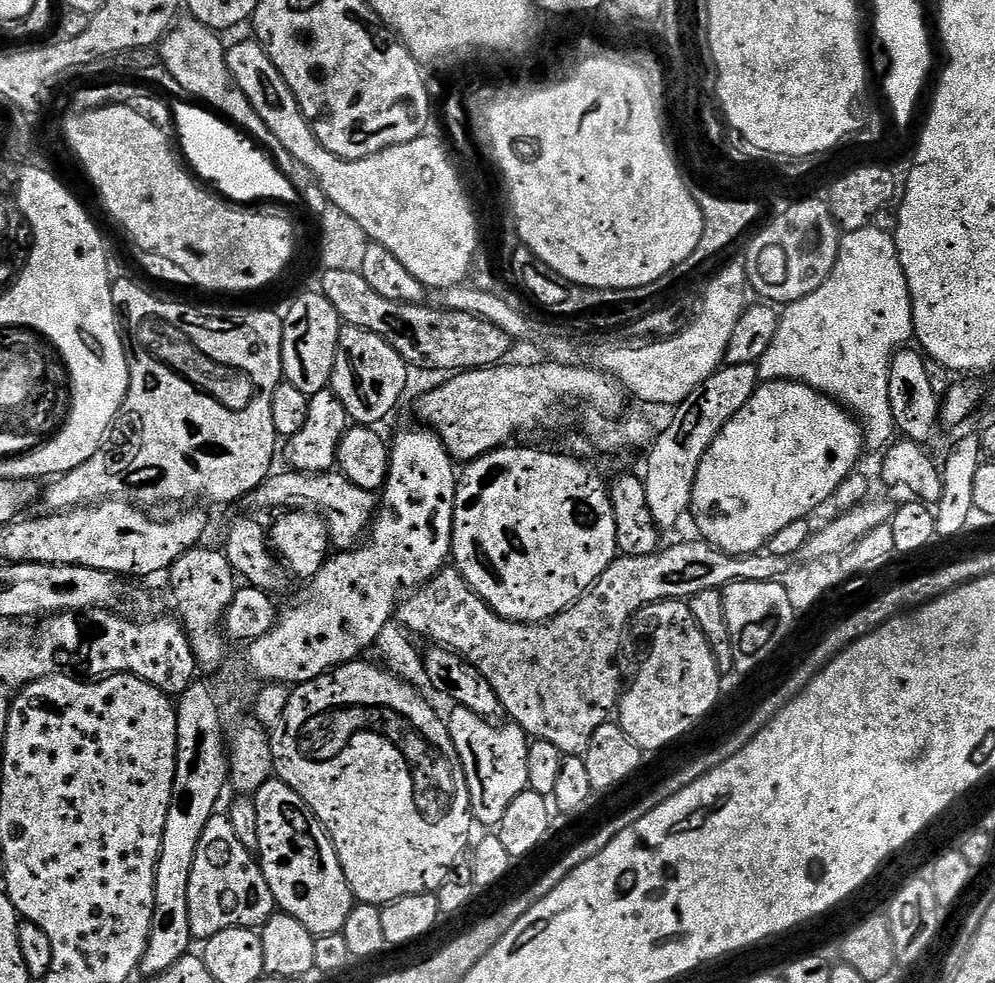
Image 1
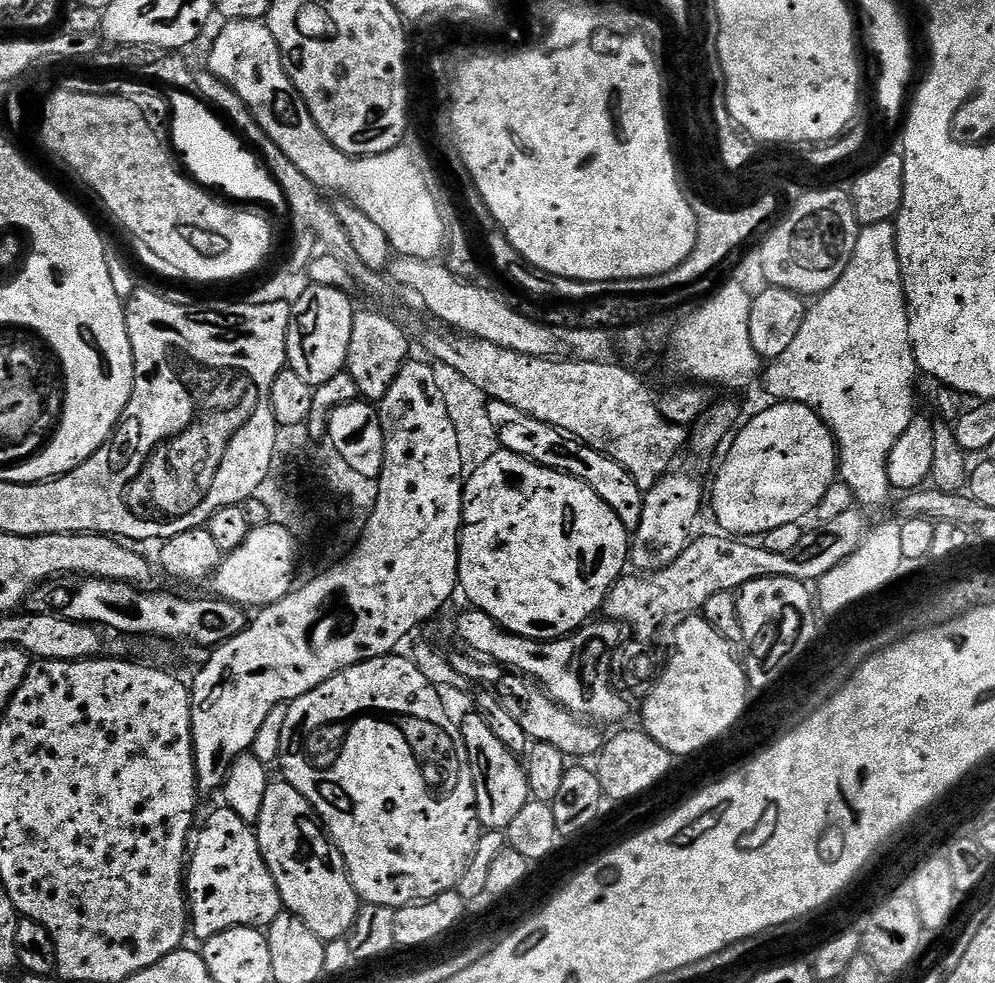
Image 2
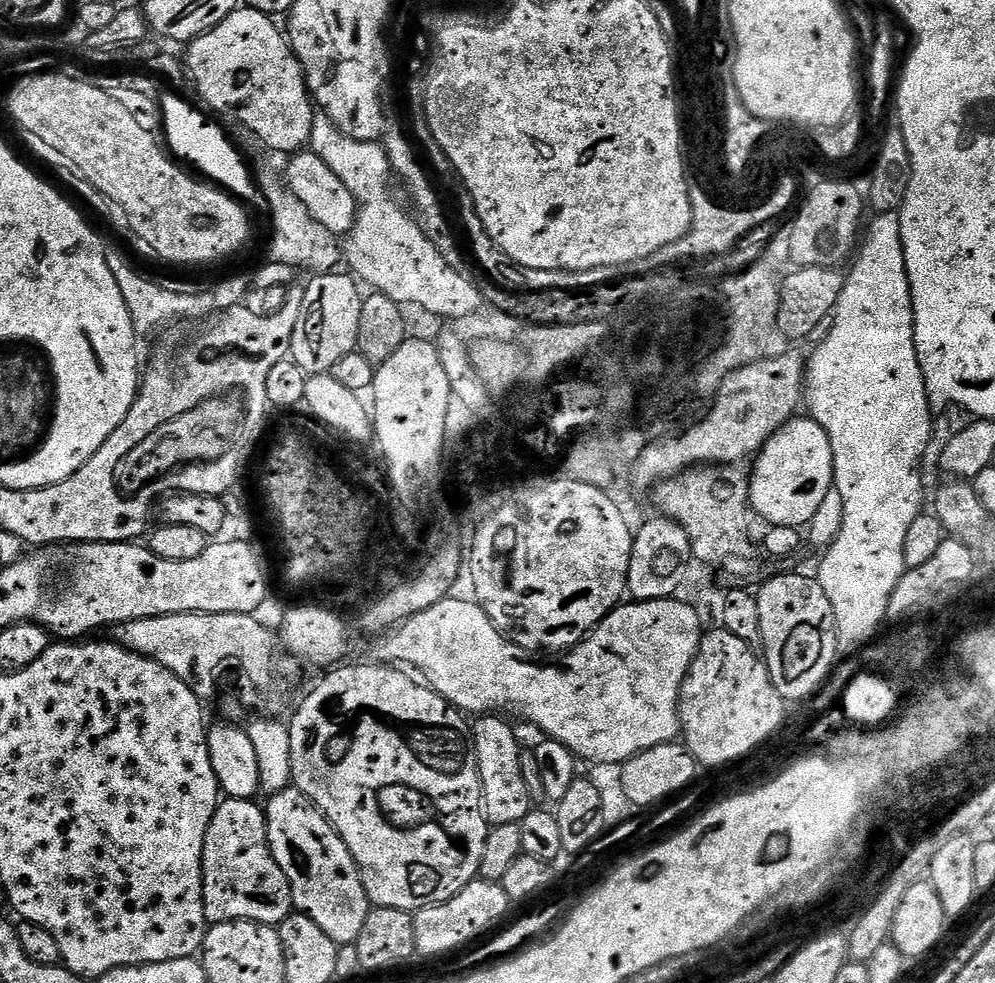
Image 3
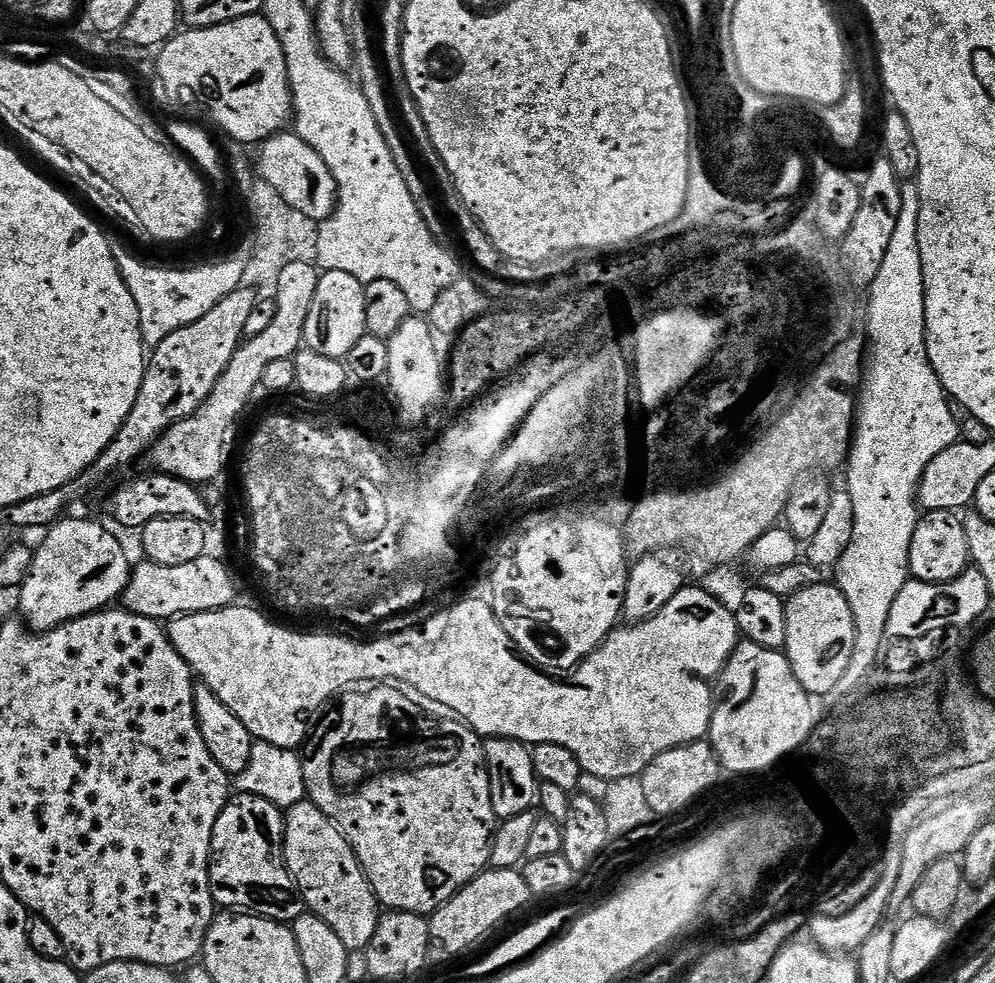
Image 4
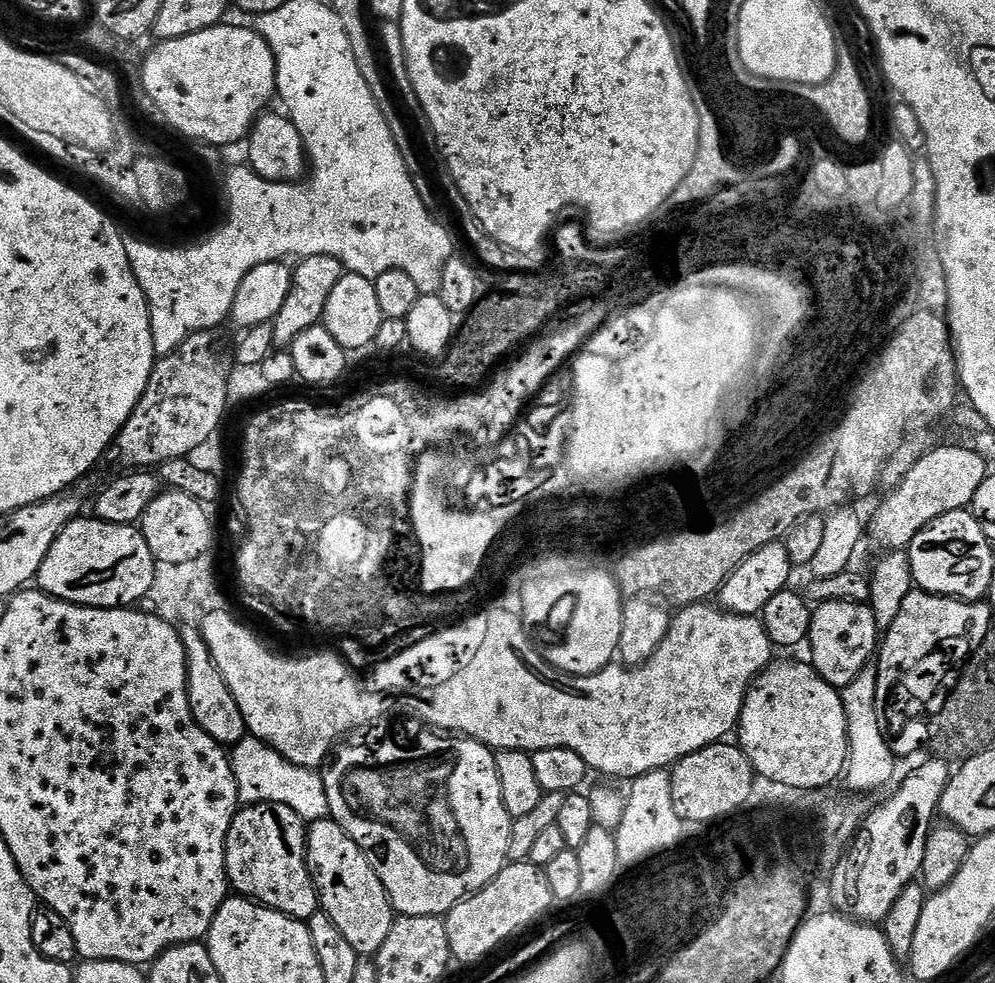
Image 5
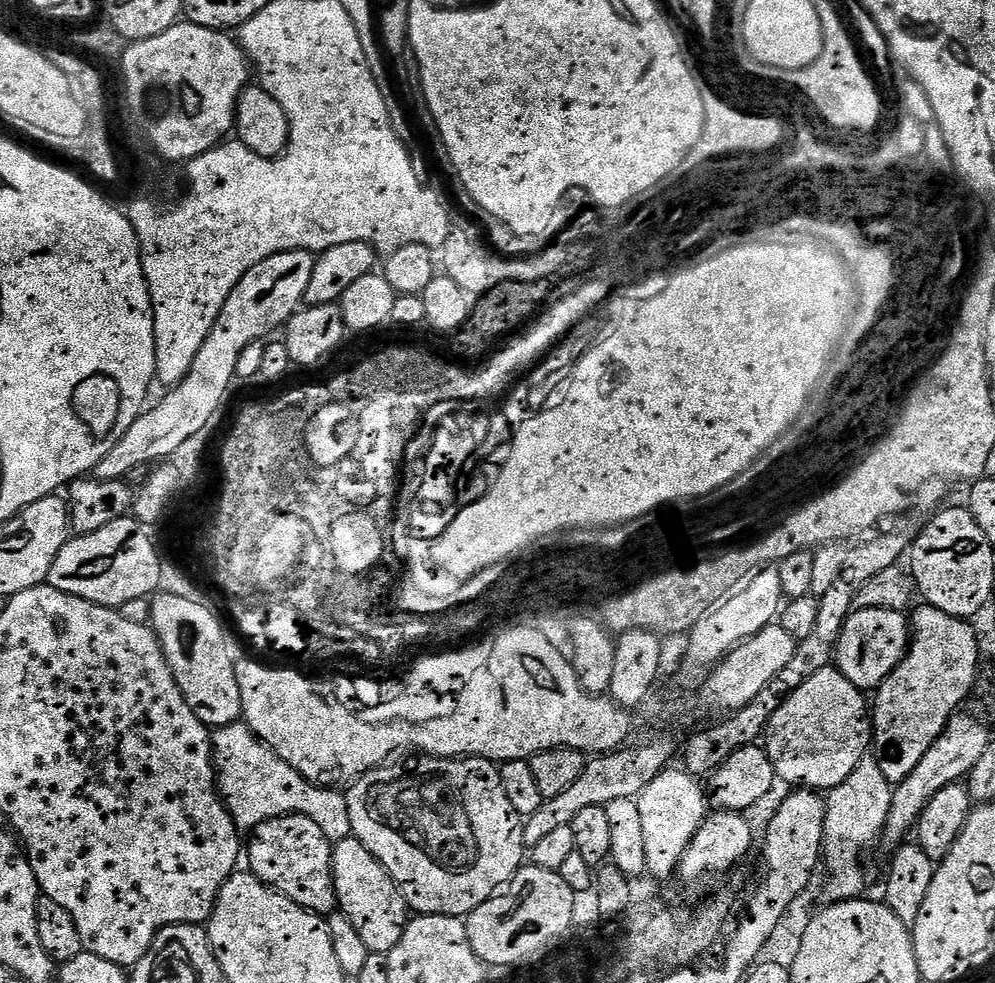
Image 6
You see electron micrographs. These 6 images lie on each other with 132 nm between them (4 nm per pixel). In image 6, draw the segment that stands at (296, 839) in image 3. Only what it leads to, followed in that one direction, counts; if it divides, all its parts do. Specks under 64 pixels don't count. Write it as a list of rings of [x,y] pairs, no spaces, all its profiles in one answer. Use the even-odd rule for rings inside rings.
[[[353,835],[332,845],[332,885],[339,912],[350,918],[350,926],[358,930],[369,953],[386,954],[398,946],[398,938],[402,938],[410,919],[409,906],[382,862],[378,862],[378,858],[374,858]]]

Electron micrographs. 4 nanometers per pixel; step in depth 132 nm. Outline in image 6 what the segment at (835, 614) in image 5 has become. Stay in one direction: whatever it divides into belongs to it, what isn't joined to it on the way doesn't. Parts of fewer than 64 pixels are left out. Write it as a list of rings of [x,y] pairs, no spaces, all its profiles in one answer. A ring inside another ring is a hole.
[[[856,608],[846,618],[846,626],[842,626],[842,632],[836,646],[834,667],[843,676],[850,678],[850,682],[854,682],[854,686],[858,686],[861,692],[868,694],[879,688],[881,682],[904,660],[909,643],[910,620],[905,613],[882,610],[881,608]]]

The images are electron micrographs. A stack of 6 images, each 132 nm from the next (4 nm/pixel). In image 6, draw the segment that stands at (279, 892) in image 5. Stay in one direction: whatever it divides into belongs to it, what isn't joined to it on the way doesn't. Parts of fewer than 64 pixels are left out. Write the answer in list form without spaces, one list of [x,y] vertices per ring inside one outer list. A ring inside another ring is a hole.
[[[300,812],[279,816],[251,829],[246,840],[246,868],[263,884],[277,888],[290,902],[298,902],[308,912],[329,917],[337,911],[336,891],[332,885],[332,845],[322,826]]]

